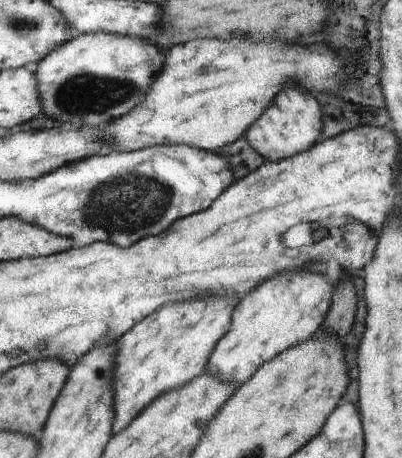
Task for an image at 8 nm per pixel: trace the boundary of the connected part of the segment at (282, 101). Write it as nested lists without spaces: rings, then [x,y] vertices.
[[[286,86],[286,90],[270,102],[269,109],[261,114],[261,119],[246,134],[246,143],[256,152],[262,154],[268,160],[282,160],[282,158],[292,158],[316,142],[316,138],[322,132],[322,110],[318,100],[304,92],[298,90],[296,86]]]

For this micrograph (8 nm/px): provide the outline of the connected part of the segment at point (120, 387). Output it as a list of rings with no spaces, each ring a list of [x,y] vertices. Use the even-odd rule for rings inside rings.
[[[200,298],[198,302],[190,304],[174,304],[164,306],[157,313],[152,314],[146,321],[140,322],[134,329],[120,340],[121,353],[118,356],[117,381],[117,421],[114,424],[114,433],[126,430],[144,410],[151,405],[162,394],[169,394],[172,390],[180,390],[206,374],[210,362],[217,352],[222,338],[233,328],[234,314],[237,313],[238,298],[236,300],[220,300],[220,298]]]

